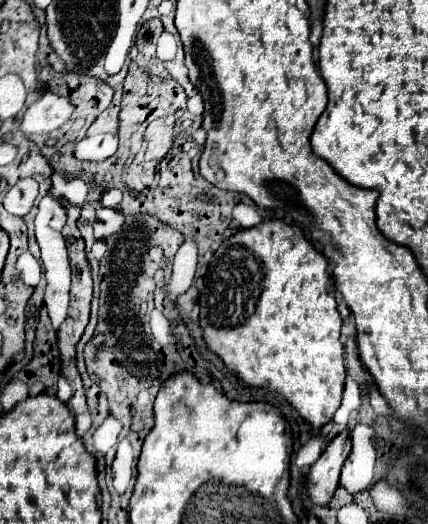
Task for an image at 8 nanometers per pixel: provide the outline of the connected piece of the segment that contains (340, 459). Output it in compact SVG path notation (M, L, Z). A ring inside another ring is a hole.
M342 431L338 433L320 459L310 467L312 473L308 473L308 495L314 503L328 503L338 487L340 481L340 471L344 461L350 455L350 433Z

